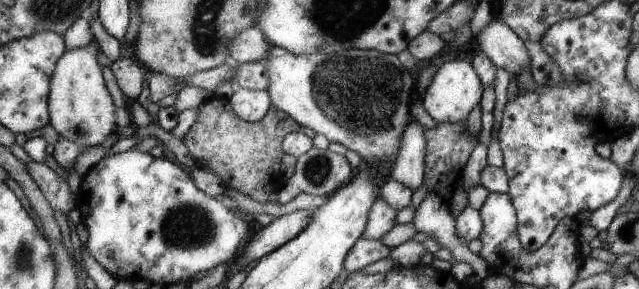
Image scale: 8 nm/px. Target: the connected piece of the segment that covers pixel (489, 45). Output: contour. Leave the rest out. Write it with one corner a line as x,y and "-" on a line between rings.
497,17
492,19
483,33
480,33
480,37
473,38
497,68
502,67
515,76
522,73
522,69
531,71
530,54
523,38

